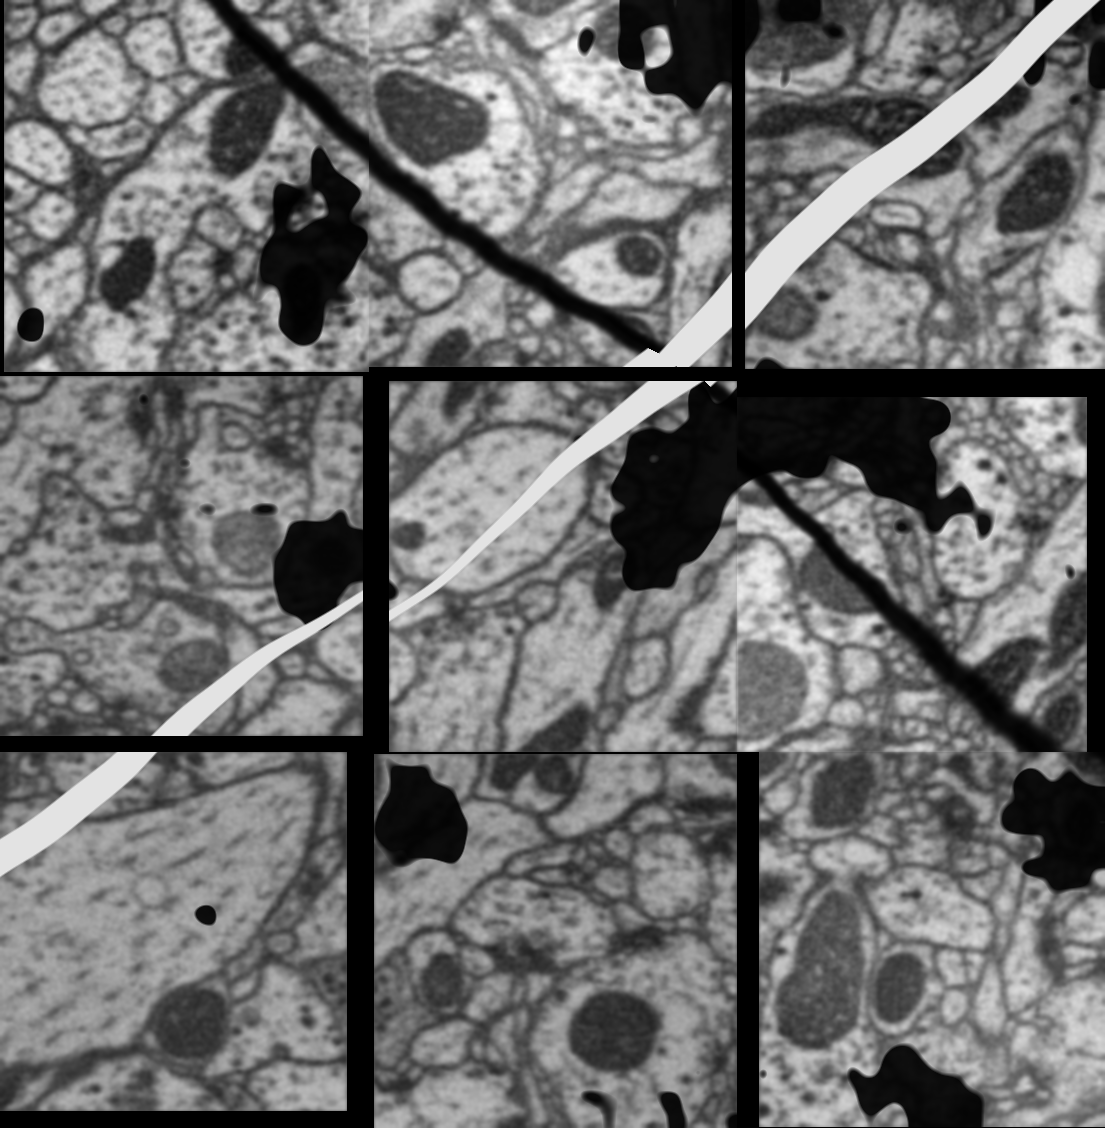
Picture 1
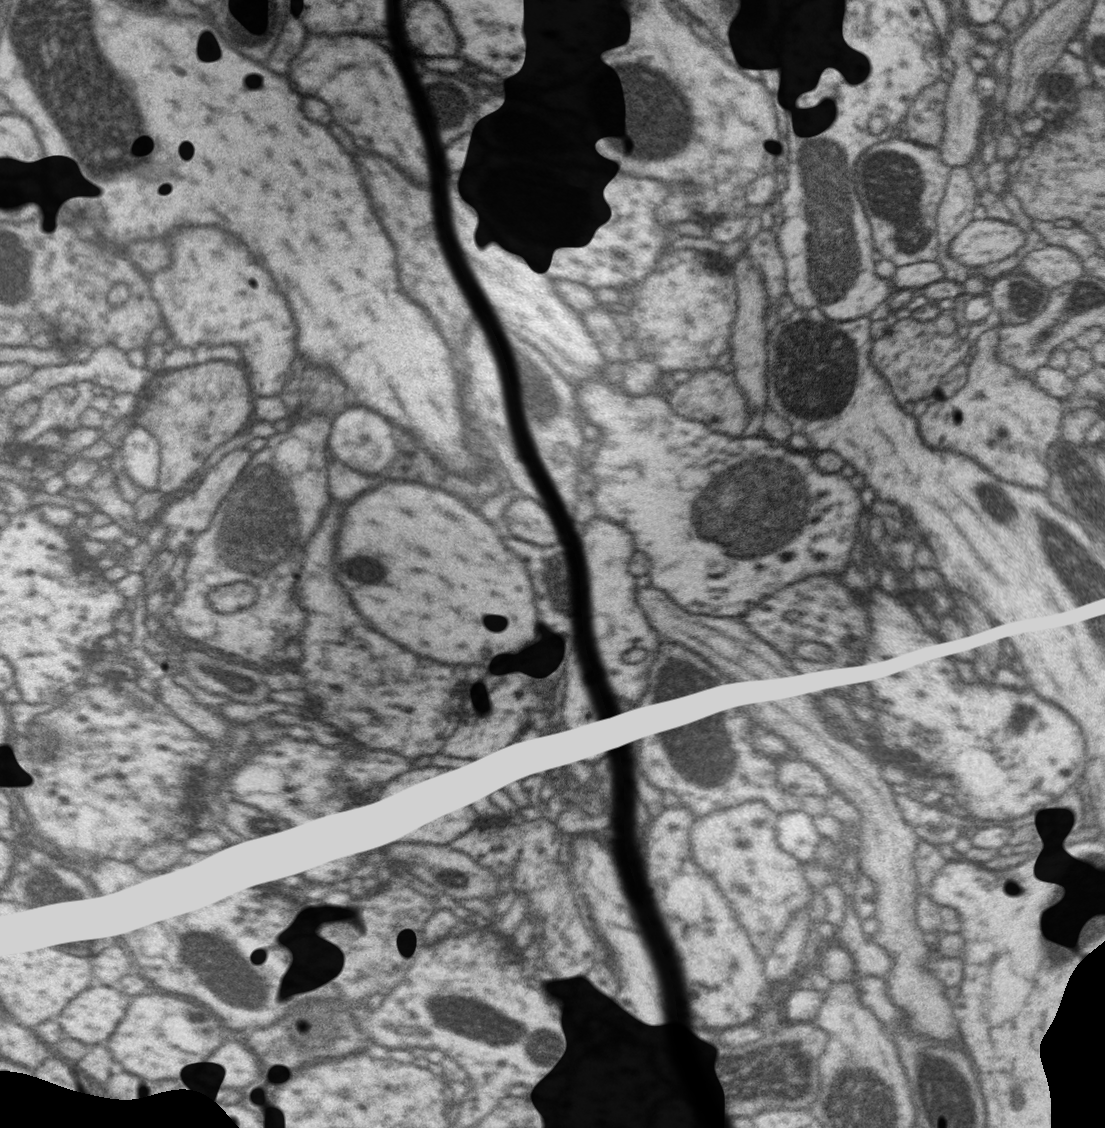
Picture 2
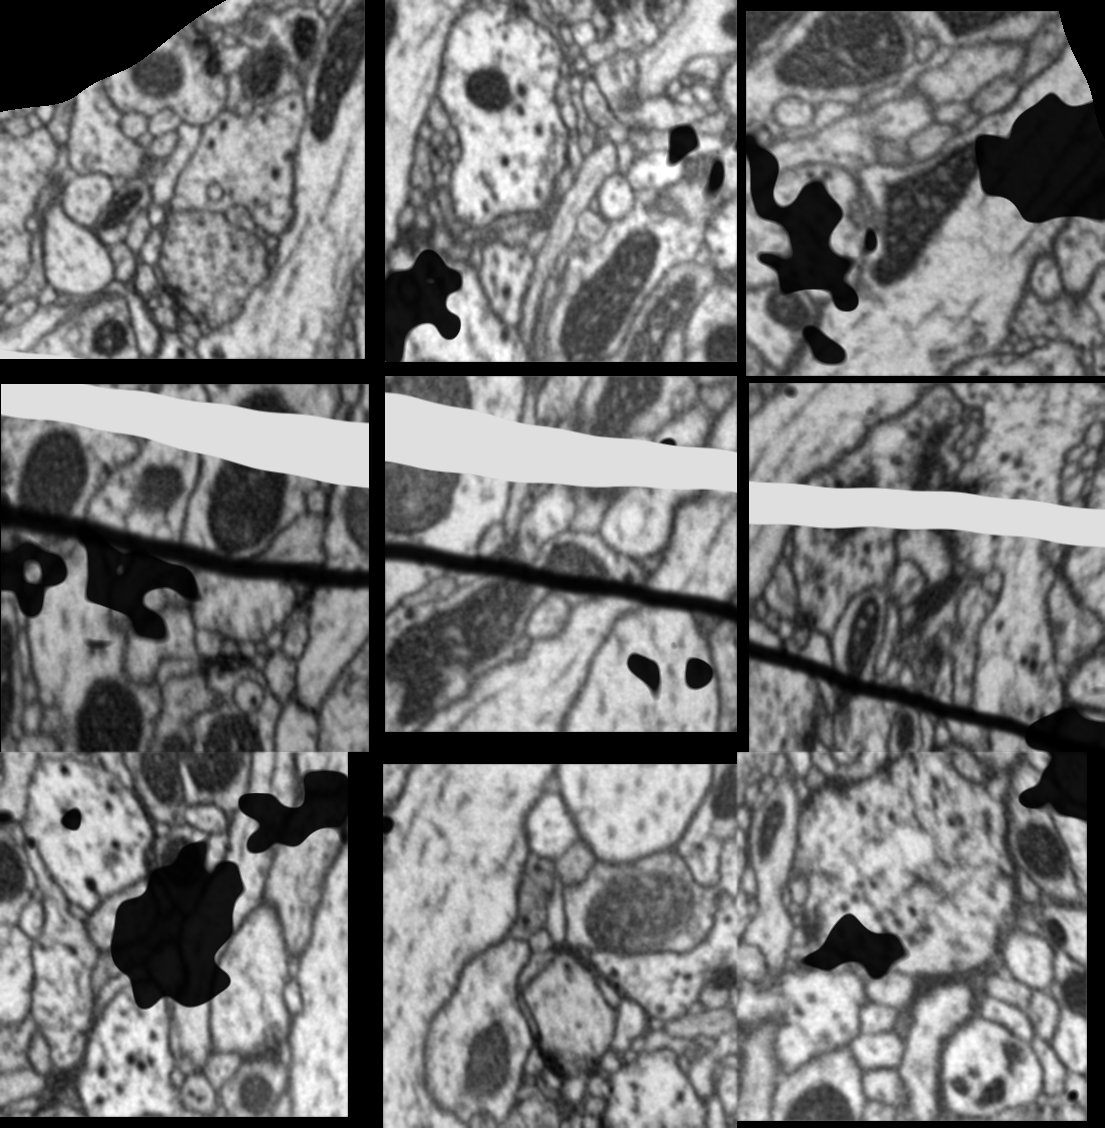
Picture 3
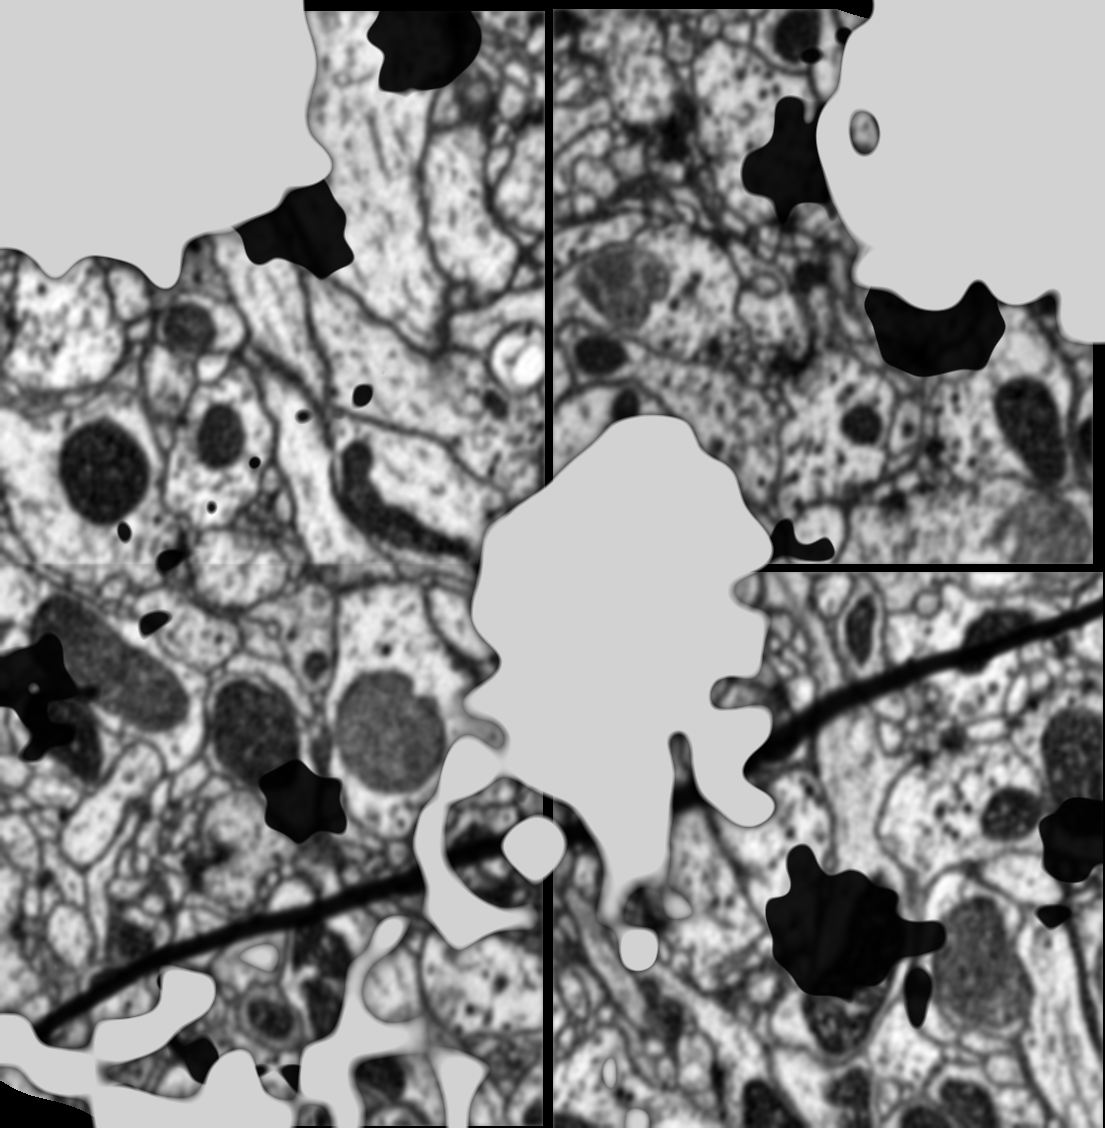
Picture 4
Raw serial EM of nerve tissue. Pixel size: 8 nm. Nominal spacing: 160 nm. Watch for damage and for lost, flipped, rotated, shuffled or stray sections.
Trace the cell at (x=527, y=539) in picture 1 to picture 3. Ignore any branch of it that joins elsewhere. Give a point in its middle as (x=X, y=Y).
(x=640, y=768)

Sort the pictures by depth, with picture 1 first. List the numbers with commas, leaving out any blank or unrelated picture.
1, 4, 2, 3

